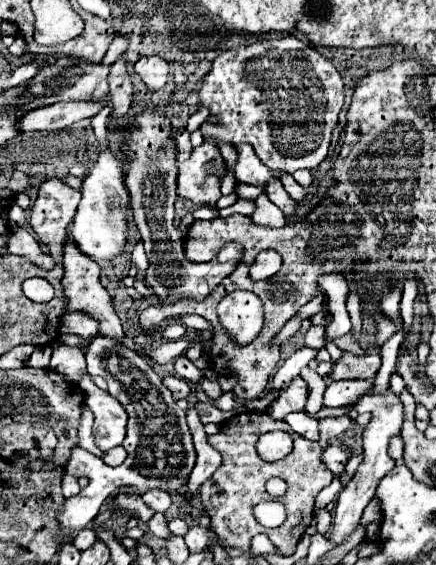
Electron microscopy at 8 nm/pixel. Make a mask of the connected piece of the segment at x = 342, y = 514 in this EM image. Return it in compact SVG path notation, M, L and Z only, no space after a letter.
M390 389L386 393L382 393L382 395L364 395L356 403L356 409L358 411L370 411L372 419L370 419L370 423L364 429L364 461L360 463L358 471L354 473L354 477L346 485L346 489L342 489L340 495L338 495L332 533L328 533L328 539L334 545L342 545L348 539L348 535L352 535L352 531L360 523L364 507L374 497L378 481L394 467L394 459L390 459L390 455L388 455L388 441L390 441L390 437L394 437L400 431L400 425L402 425L402 405L400 405L400 399Z

